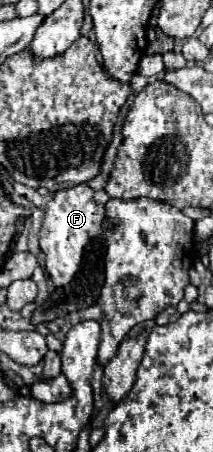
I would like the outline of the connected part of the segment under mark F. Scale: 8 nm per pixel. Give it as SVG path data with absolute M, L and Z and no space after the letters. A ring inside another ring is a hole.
M77 184L57 190L45 206L45 218L39 232L39 246L45 252L45 268L55 286L67 286L79 270L85 244L103 232L105 208L93 200L93 188Z

